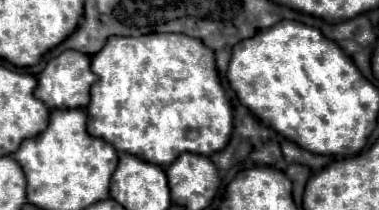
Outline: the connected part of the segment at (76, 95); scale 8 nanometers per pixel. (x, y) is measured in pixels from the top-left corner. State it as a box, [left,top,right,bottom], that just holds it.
[34,51,98,109]

